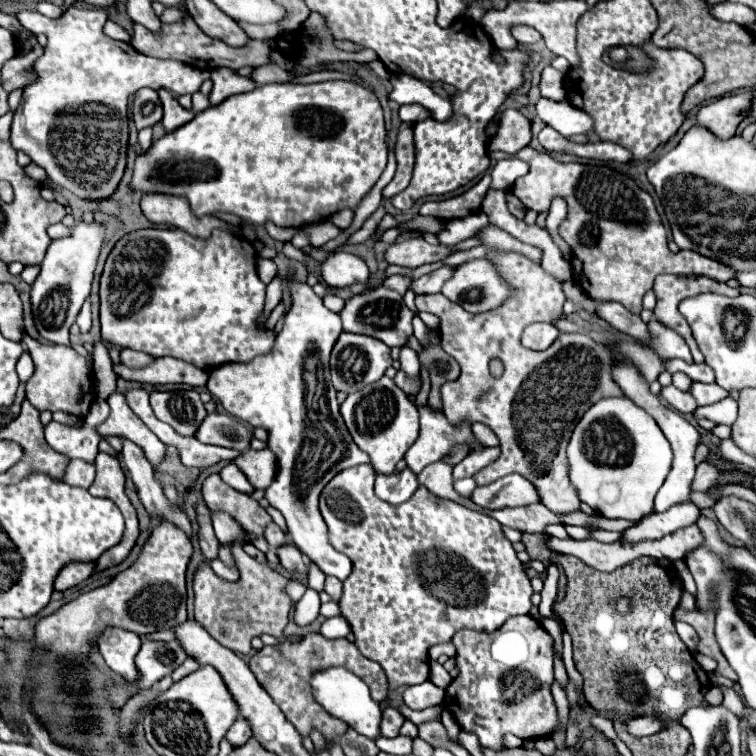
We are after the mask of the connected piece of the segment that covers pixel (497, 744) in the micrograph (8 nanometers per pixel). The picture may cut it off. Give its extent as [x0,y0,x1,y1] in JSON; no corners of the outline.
[446,614,558,752]

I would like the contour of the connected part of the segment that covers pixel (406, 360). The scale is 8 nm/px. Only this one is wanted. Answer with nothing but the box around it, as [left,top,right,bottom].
[400,346,420,378]

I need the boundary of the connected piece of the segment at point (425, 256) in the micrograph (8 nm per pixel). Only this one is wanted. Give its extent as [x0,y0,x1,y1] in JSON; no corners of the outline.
[386,236,478,268]

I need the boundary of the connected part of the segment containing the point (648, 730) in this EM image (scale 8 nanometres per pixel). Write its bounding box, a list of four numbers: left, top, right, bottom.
[628,716,662,736]

